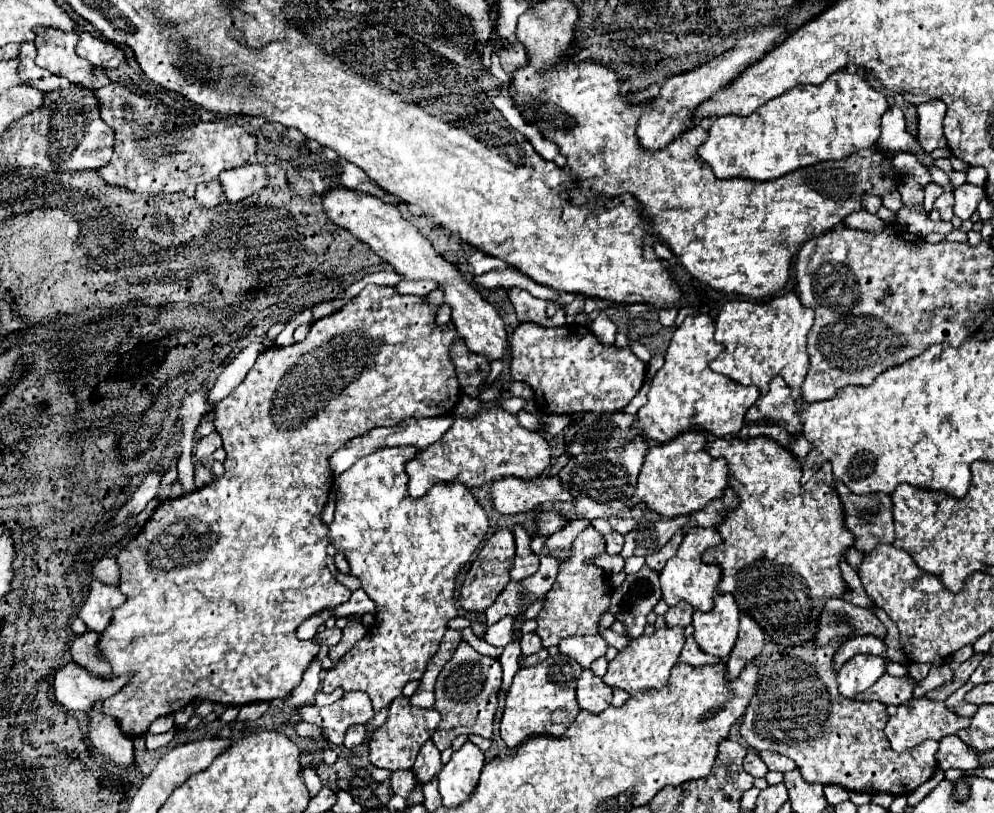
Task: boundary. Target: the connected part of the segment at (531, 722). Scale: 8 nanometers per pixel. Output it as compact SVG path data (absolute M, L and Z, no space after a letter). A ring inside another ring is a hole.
M557 654L555 658L547 658L541 664L521 668L513 684L507 692L507 702L505 702L505 712L501 720L501 738L509 748L519 746L525 742L527 736L561 736L577 718L579 714L579 704L575 698L575 682L581 676L581 666L563 656Z

